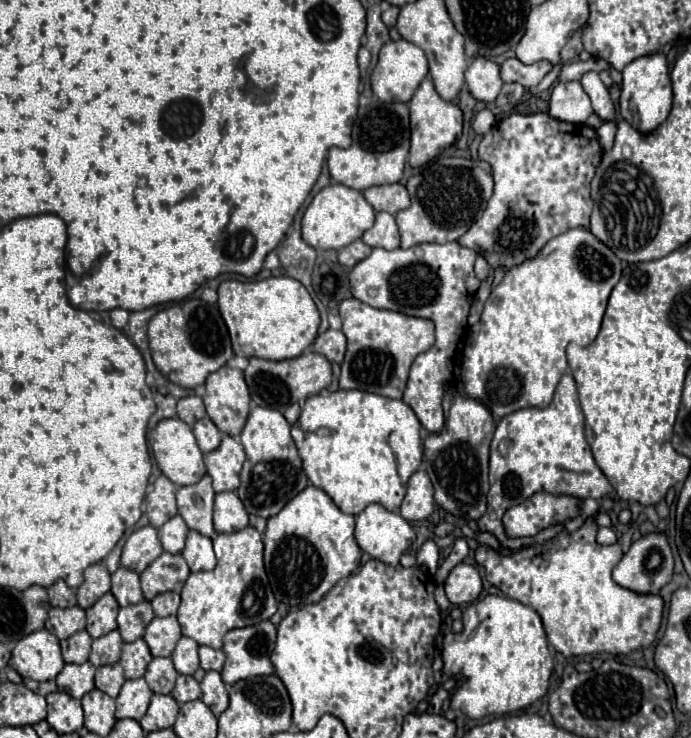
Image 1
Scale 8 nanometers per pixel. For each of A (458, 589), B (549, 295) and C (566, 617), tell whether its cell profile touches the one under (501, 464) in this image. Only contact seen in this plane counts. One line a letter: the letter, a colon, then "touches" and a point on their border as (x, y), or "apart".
A: apart
B: touches (533, 406)
C: touches (539, 543)

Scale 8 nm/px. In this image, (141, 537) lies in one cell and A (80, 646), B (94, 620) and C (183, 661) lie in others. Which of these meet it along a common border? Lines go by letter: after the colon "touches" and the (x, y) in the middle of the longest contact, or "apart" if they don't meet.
A: apart
B: apart
C: apart

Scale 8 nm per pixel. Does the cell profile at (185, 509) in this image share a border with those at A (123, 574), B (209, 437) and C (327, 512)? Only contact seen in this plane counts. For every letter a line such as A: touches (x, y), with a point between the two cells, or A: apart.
A: apart
B: apart
C: apart

